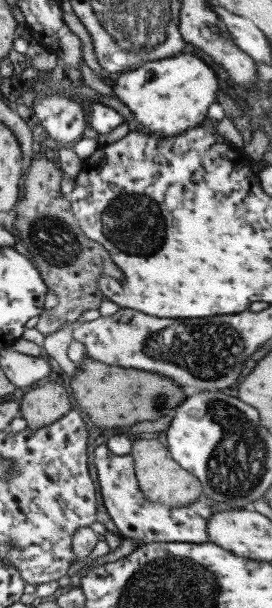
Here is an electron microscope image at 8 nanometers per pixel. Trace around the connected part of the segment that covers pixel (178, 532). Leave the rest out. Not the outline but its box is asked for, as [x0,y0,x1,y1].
[94,445,215,543]

